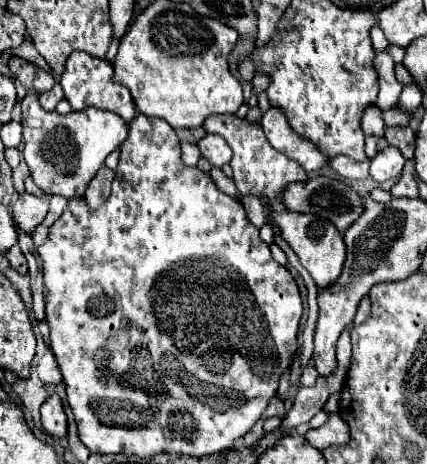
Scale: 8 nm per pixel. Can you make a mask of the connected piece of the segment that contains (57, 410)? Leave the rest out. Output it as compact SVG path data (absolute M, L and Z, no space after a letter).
M51 395L41 407L41 423L53 437L67 437L67 415L59 395Z

